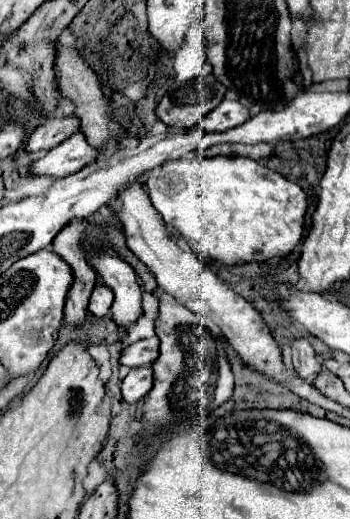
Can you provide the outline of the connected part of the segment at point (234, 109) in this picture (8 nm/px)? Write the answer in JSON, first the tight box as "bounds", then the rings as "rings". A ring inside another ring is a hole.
{"bounds":[200,99,250,131],"rings":[[[224,99],[212,113],[208,113],[208,117],[200,121],[200,127],[206,131],[228,131],[232,127],[242,125],[248,119],[250,119],[248,107],[244,107],[240,101]]]}

